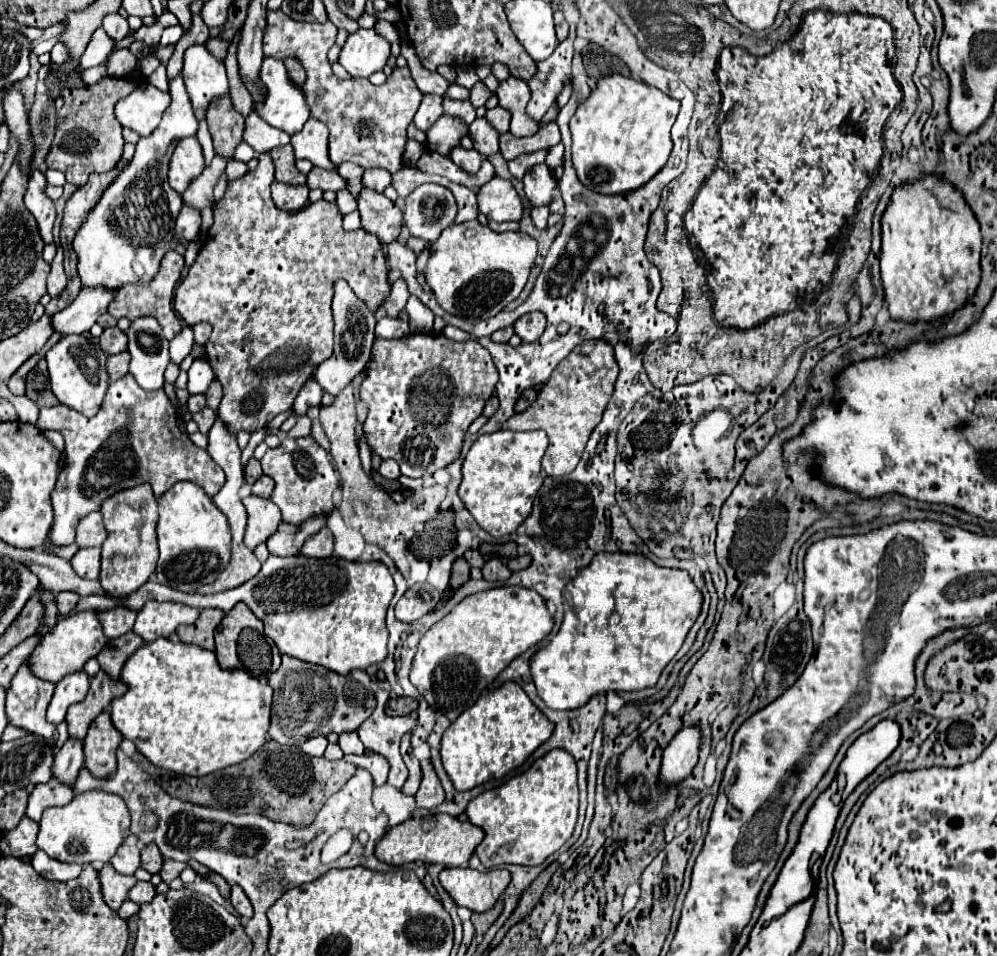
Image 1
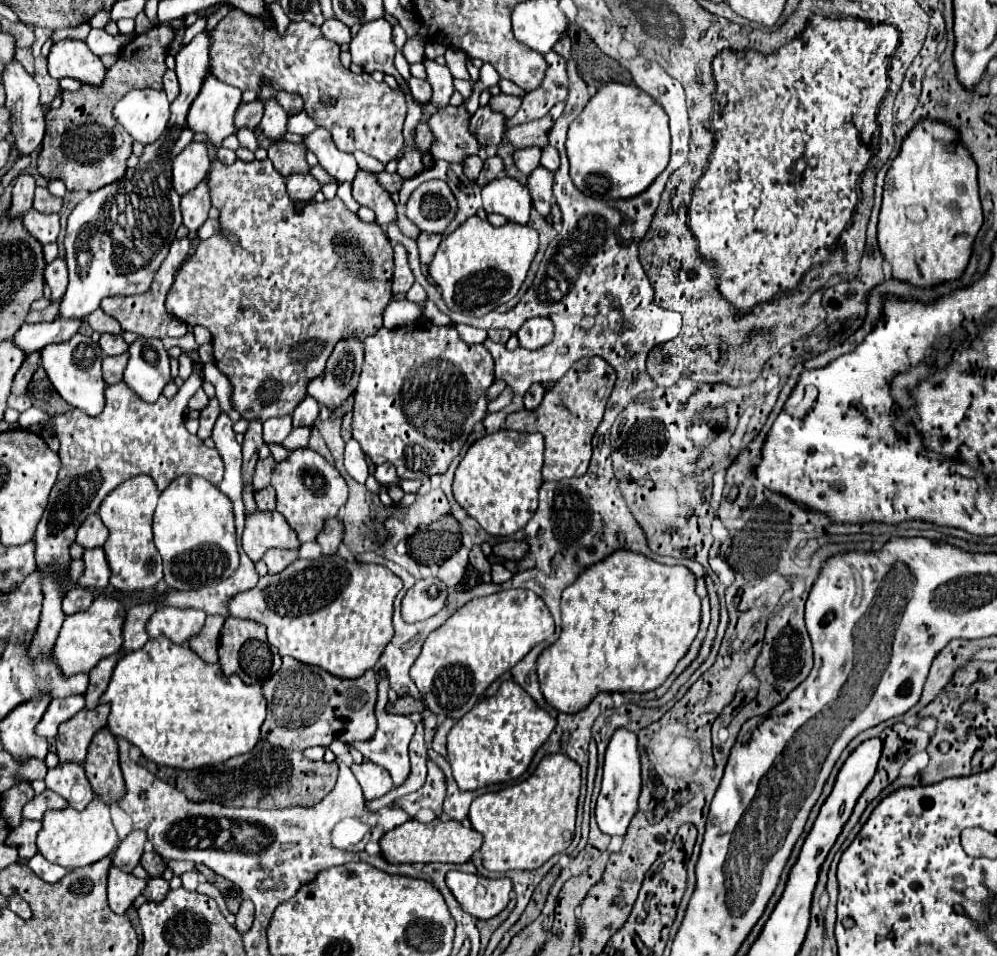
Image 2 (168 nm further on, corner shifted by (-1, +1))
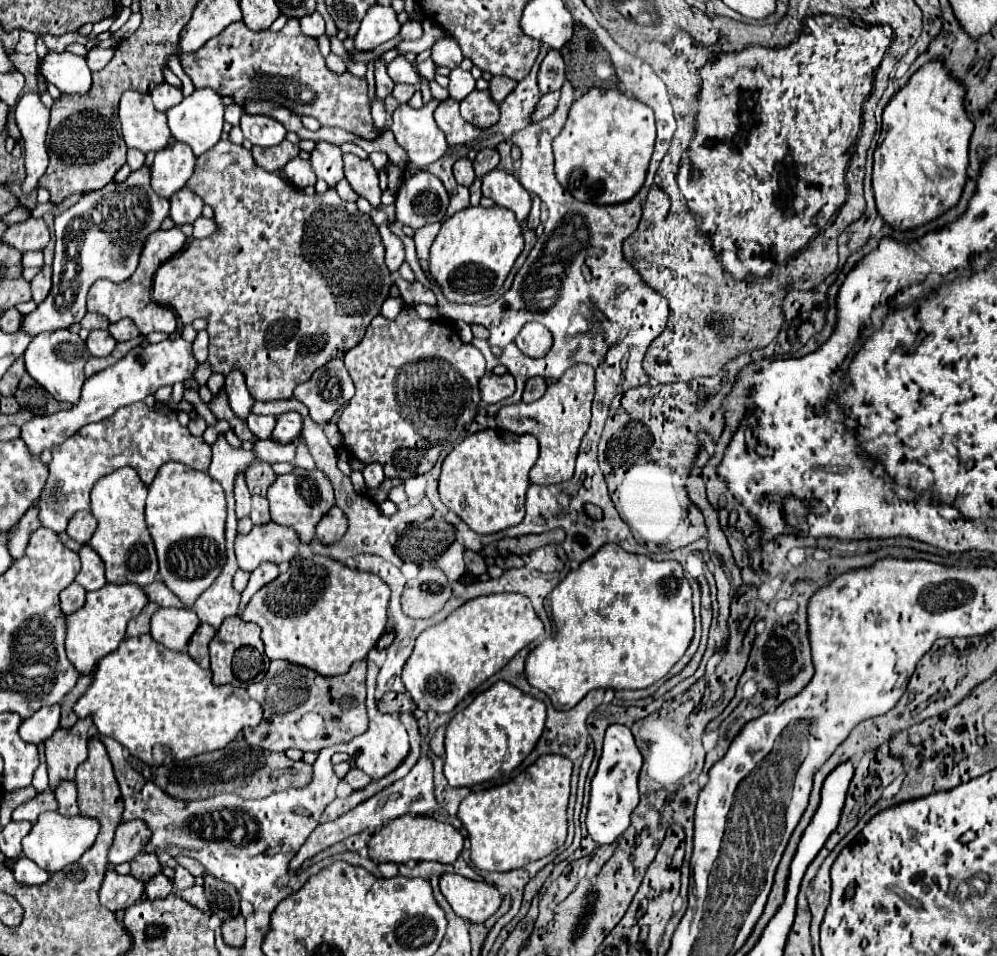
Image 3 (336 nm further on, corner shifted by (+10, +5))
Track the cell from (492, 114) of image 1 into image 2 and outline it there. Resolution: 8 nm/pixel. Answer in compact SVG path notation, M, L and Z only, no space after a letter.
M498 94L498 96L492 96L492 98L490 98L490 108L492 108L494 112L504 114L504 118L506 118L506 120L510 120L510 118L518 112L520 102L522 102L522 100L520 100L520 98L516 98L516 96Z

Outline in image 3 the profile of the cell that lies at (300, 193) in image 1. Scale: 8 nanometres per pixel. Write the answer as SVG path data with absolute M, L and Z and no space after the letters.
M293 158L293 162L287 162L287 166L283 168L283 174L297 188L315 186L315 174L313 174L313 168L311 168L309 160Z

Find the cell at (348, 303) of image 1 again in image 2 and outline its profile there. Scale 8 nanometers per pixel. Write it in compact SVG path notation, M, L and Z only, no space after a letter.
M344 338L328 358L326 370L308 384L308 394L328 408L338 408L358 386L364 362L364 344L358 338Z

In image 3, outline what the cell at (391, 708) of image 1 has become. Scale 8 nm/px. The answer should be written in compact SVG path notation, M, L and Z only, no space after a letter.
M389 692L385 694L379 702L377 702L379 710L385 714L401 714L401 712L415 712L415 702L411 700L411 696L405 694L395 694Z

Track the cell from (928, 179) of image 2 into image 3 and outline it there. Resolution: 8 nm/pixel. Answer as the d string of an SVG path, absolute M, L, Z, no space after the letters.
M931 60L923 64L903 88L899 88L887 106L883 108L881 140L873 152L873 192L877 210L887 224L899 230L909 230L913 226L927 224L939 214L949 210L961 198L965 186L967 170L967 150L969 138L973 134L973 122L965 112L965 86L947 70L943 60Z

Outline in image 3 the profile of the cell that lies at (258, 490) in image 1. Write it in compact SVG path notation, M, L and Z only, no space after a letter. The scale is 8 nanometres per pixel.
M253 496L253 510L251 510L251 520L253 524L265 524L265 522L271 522L271 516L269 516L269 502L267 498L261 498L261 496Z

